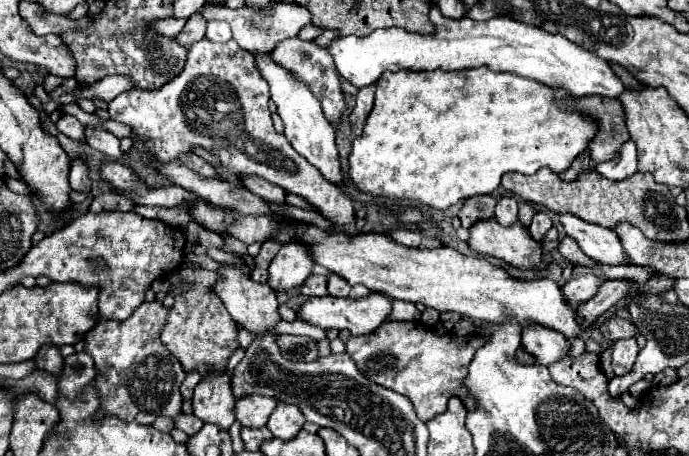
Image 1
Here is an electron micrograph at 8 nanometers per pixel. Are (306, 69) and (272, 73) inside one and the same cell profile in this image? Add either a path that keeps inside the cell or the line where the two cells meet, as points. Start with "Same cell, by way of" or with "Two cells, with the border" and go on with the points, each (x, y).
Two cells, with the border (271, 51), (272, 58), (280, 66), (291, 70), (291, 73), (301, 78), (302, 82), (305, 82), (310, 87), (312, 94), (320, 101), (322, 106)

